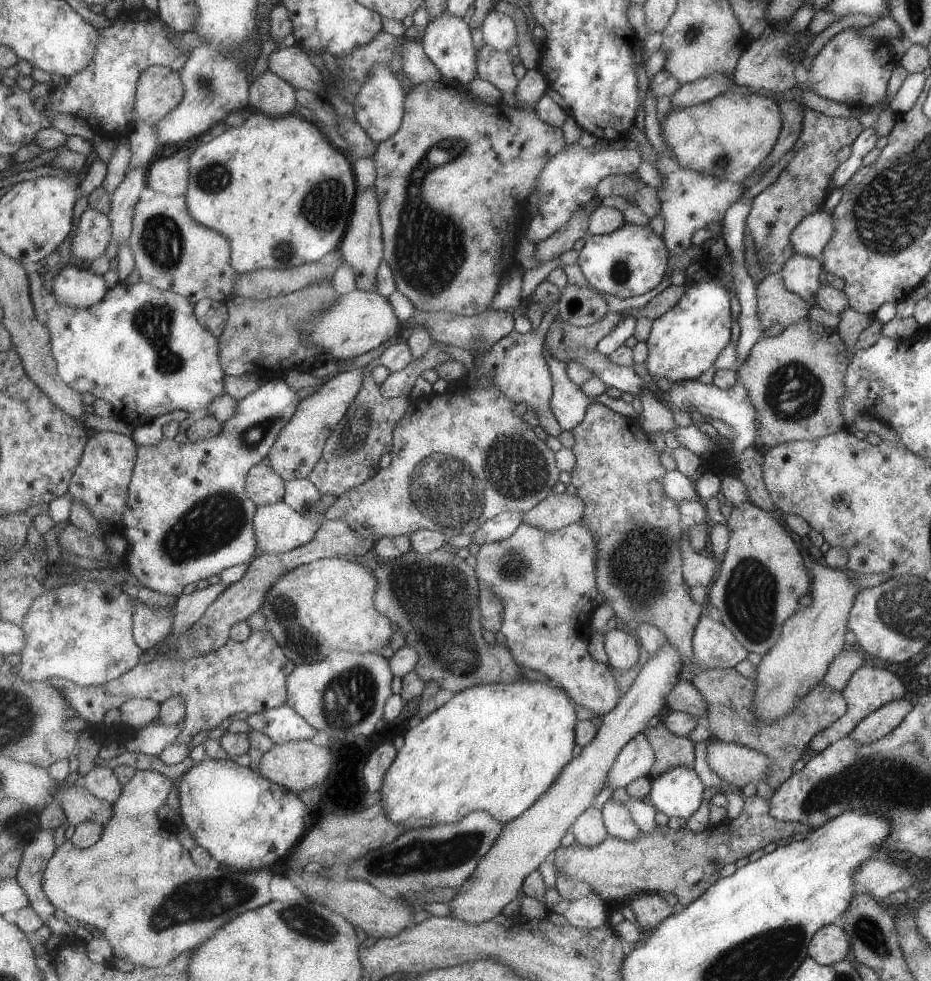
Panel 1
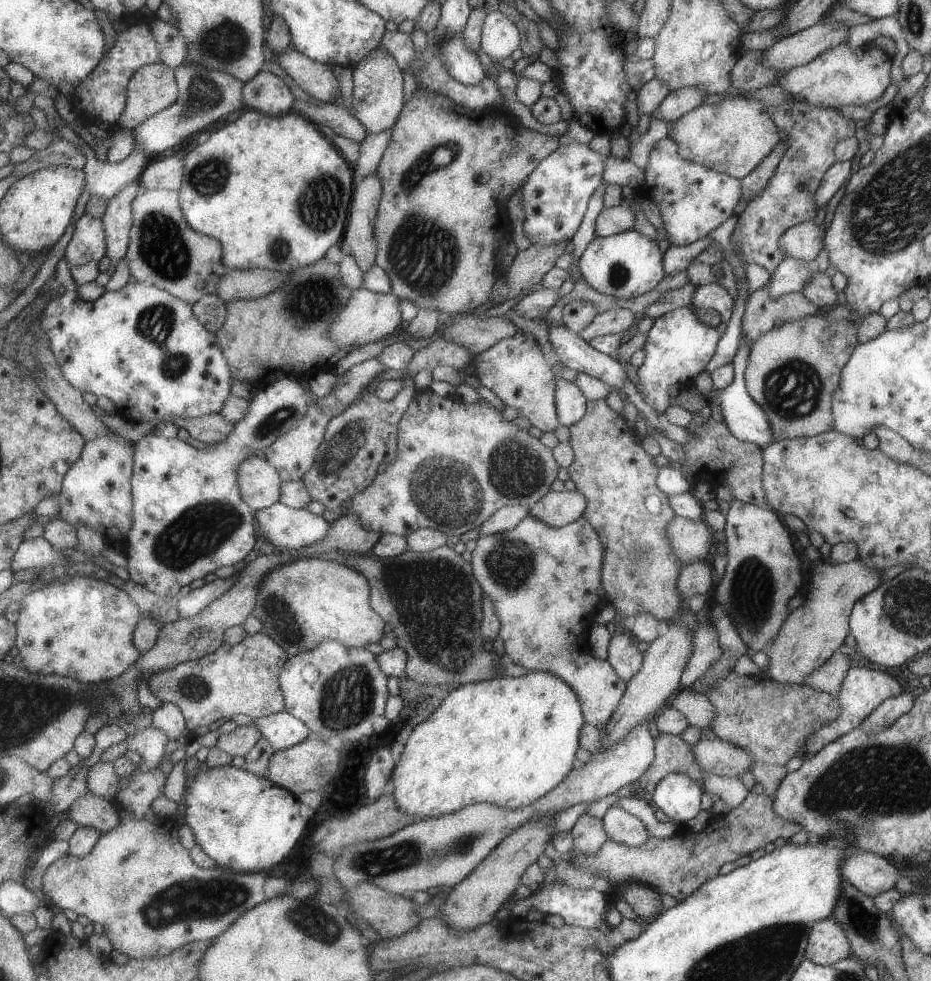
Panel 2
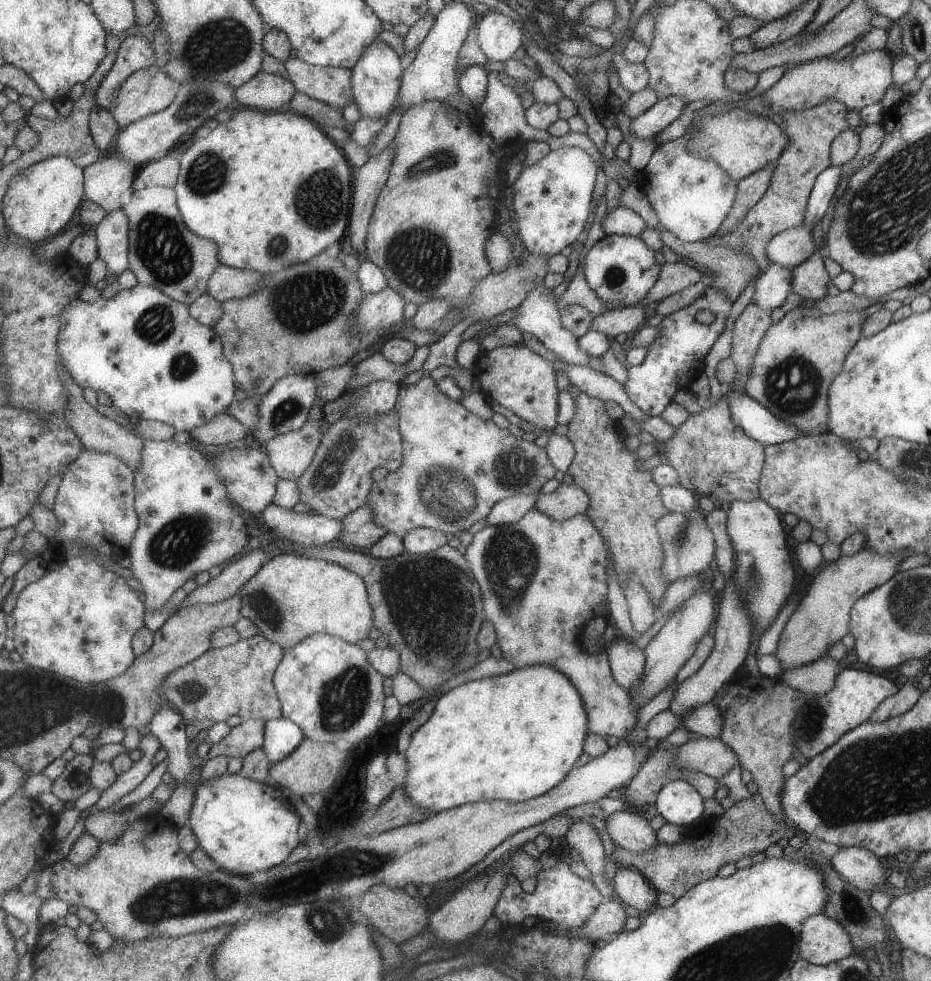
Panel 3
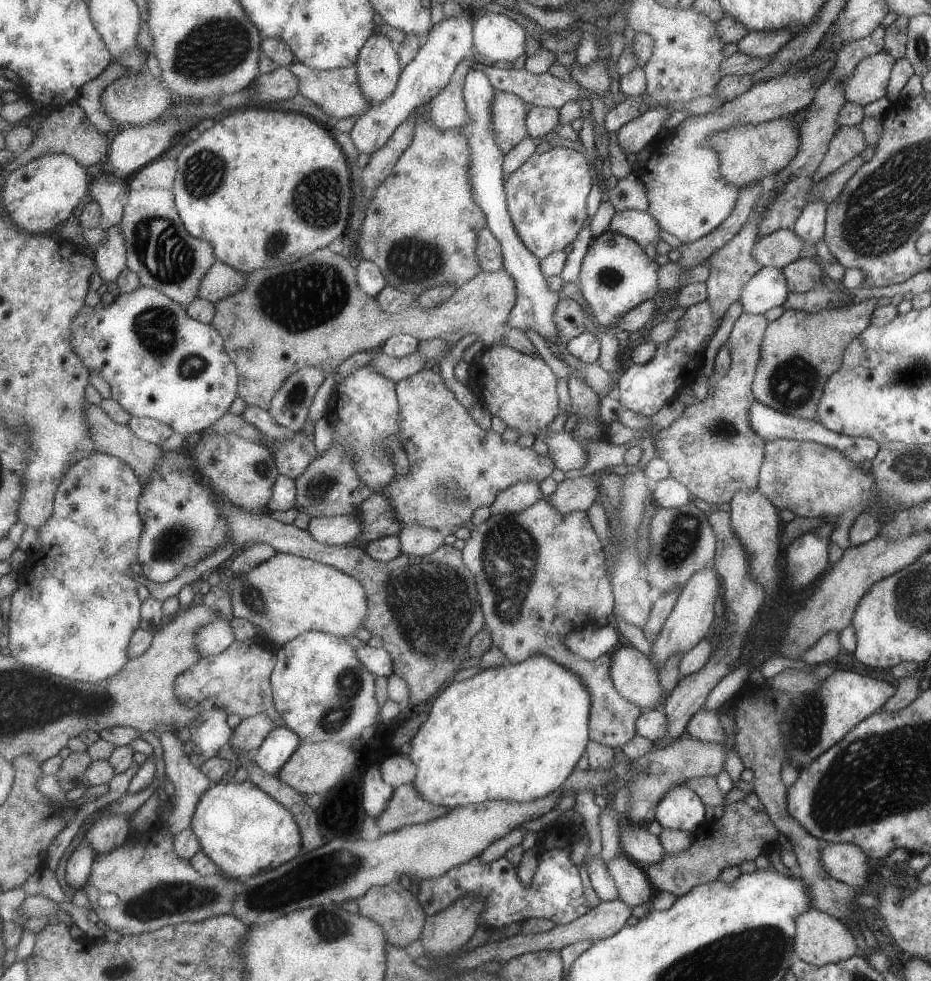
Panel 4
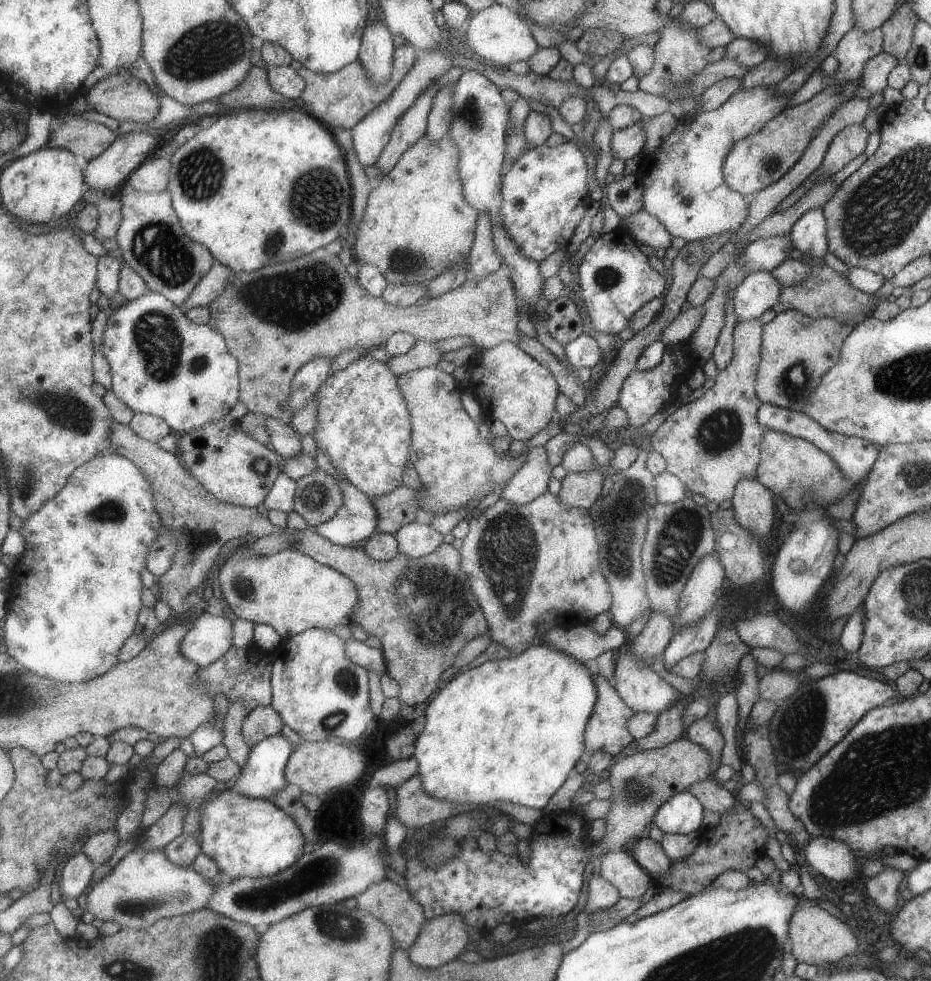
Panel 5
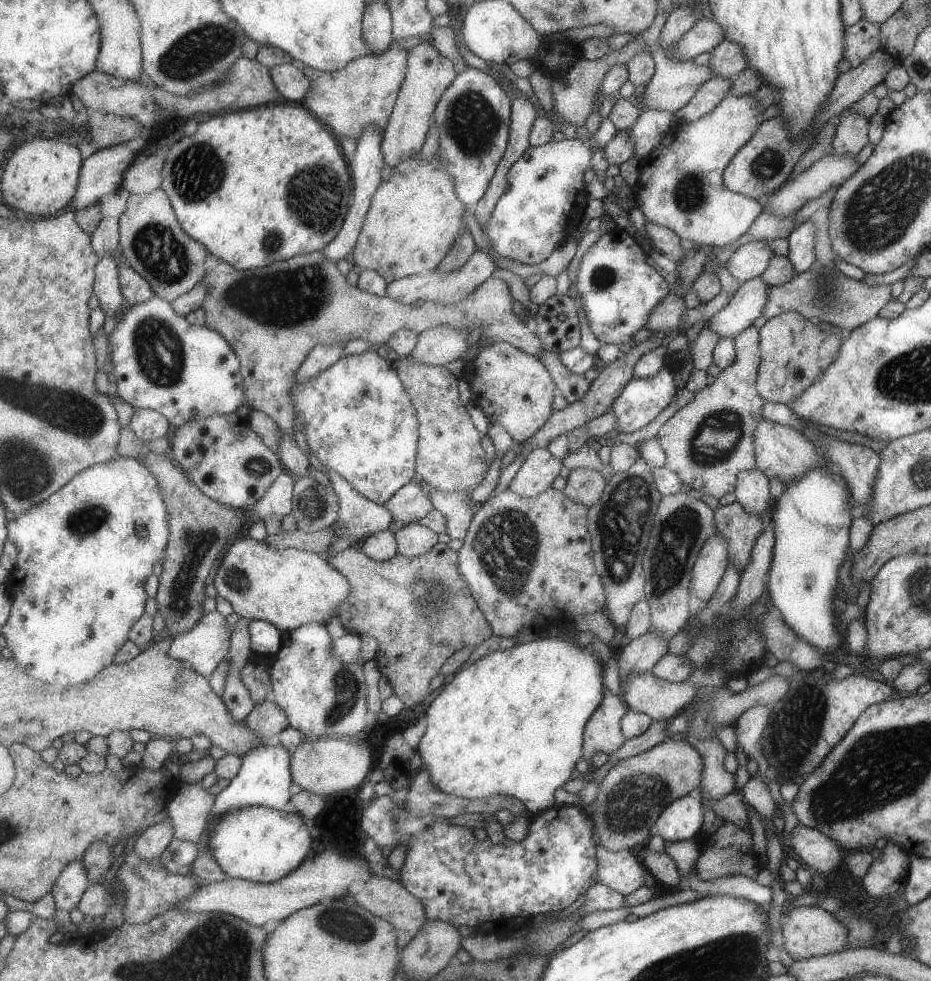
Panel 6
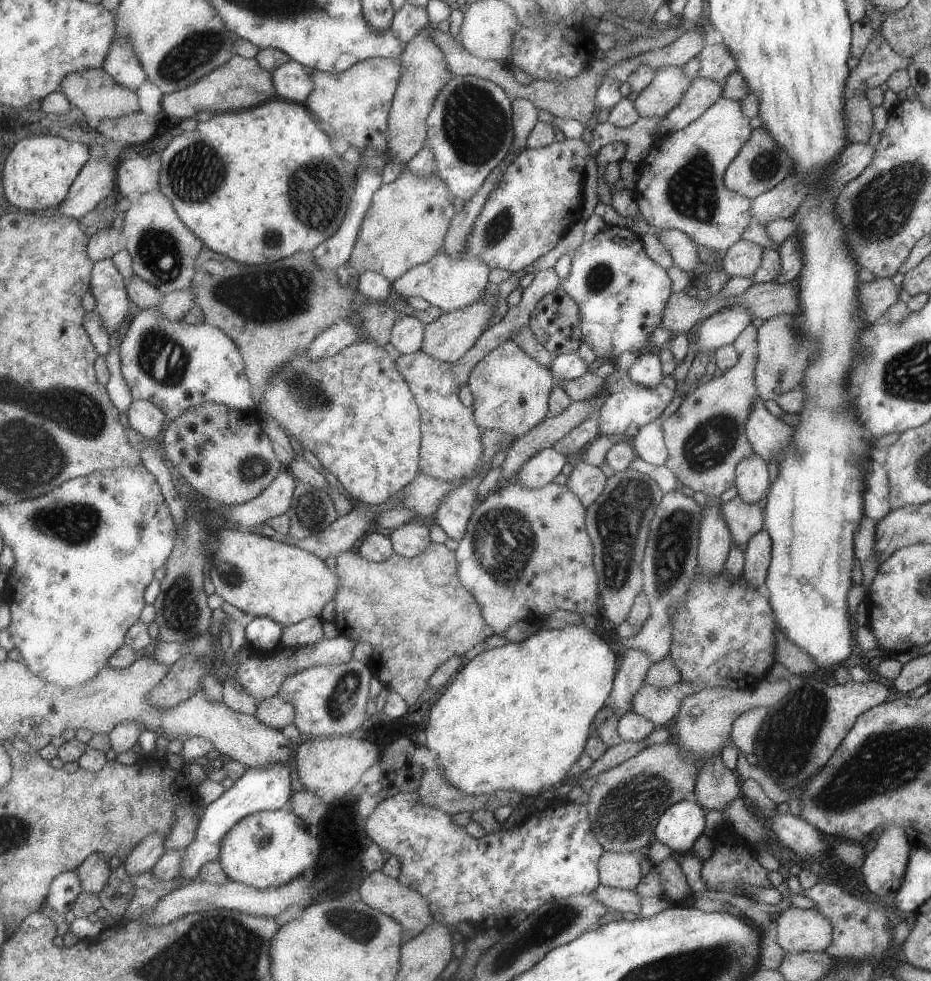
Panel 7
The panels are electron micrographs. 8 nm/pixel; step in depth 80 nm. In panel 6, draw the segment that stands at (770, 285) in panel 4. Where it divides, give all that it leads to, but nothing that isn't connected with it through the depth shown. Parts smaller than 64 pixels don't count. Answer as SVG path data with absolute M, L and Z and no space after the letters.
M759 275L741 283L727 305L707 320L707 328L717 334L718 340L733 339L759 317L767 288L770 286L759 280Z

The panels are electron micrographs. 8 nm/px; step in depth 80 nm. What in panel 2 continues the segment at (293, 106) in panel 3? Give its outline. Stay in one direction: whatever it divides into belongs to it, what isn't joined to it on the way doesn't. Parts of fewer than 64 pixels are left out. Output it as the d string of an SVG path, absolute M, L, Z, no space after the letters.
M296 101L294 112L303 114L317 124L328 126L337 137L351 139L361 144L369 133L366 126L343 106L331 103L317 106L310 102Z

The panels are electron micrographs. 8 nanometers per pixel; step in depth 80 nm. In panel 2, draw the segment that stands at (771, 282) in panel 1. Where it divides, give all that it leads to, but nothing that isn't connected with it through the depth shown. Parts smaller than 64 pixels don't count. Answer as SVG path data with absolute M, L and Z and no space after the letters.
M763 285L748 294L748 299L746 300L742 318L740 320L739 341L745 339L748 342L748 345L751 346L754 340L757 340L762 334L771 330L774 327L773 324L775 324L777 320L781 320L781 322L784 323L789 319L795 320L800 319L805 315L815 315L817 309L819 308L812 302L809 302L801 292L788 292L774 299L771 298L771 295L768 293L768 286Z

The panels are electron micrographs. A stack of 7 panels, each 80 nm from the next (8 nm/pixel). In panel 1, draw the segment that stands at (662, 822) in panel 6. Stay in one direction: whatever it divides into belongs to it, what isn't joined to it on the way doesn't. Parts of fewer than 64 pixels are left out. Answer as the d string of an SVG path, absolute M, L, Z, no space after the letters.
M687 765L669 767L652 777L647 800L668 817L689 818L700 806L703 783Z

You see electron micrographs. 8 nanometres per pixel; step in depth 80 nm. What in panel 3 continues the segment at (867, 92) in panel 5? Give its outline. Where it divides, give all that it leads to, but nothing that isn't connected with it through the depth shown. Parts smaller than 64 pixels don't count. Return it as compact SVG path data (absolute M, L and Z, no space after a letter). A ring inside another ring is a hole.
M881 49L837 60L833 56L819 57L785 70L774 86L763 91L761 96L776 112L779 109L800 111L825 101L837 101L849 111L859 111L882 99L886 88L892 83L893 61L894 57ZM692 128L674 141L655 147L648 163L635 176L662 228L686 243L713 236L735 204L736 181L719 168L715 161L702 159L686 148Z

